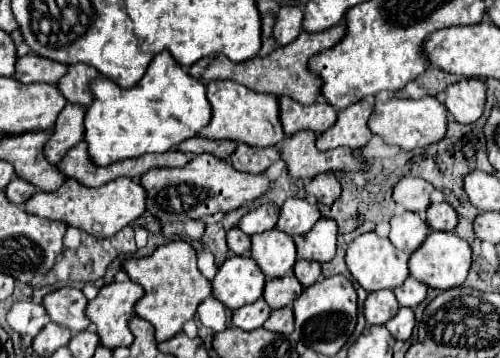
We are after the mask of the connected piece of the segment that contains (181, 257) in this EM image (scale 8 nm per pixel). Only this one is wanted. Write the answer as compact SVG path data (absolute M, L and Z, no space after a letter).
M172 241L156 247L156 251L148 257L124 259L122 269L144 289L144 295L134 305L134 311L138 317L144 317L154 325L156 341L166 341L180 333L182 325L194 317L196 307L210 297L212 291L210 281L204 279L196 267L196 251L186 241Z

